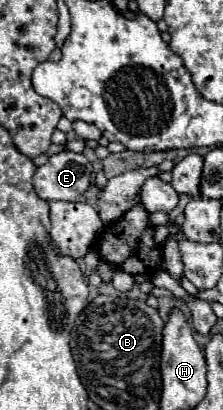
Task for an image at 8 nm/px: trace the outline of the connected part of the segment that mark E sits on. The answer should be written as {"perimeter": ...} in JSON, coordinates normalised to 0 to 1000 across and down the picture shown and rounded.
{"perimeter":[[[287,366],[224,380],[152,424],[152,454],[197,488],[350,488],[413,449],[422,410],[377,376]]]}

